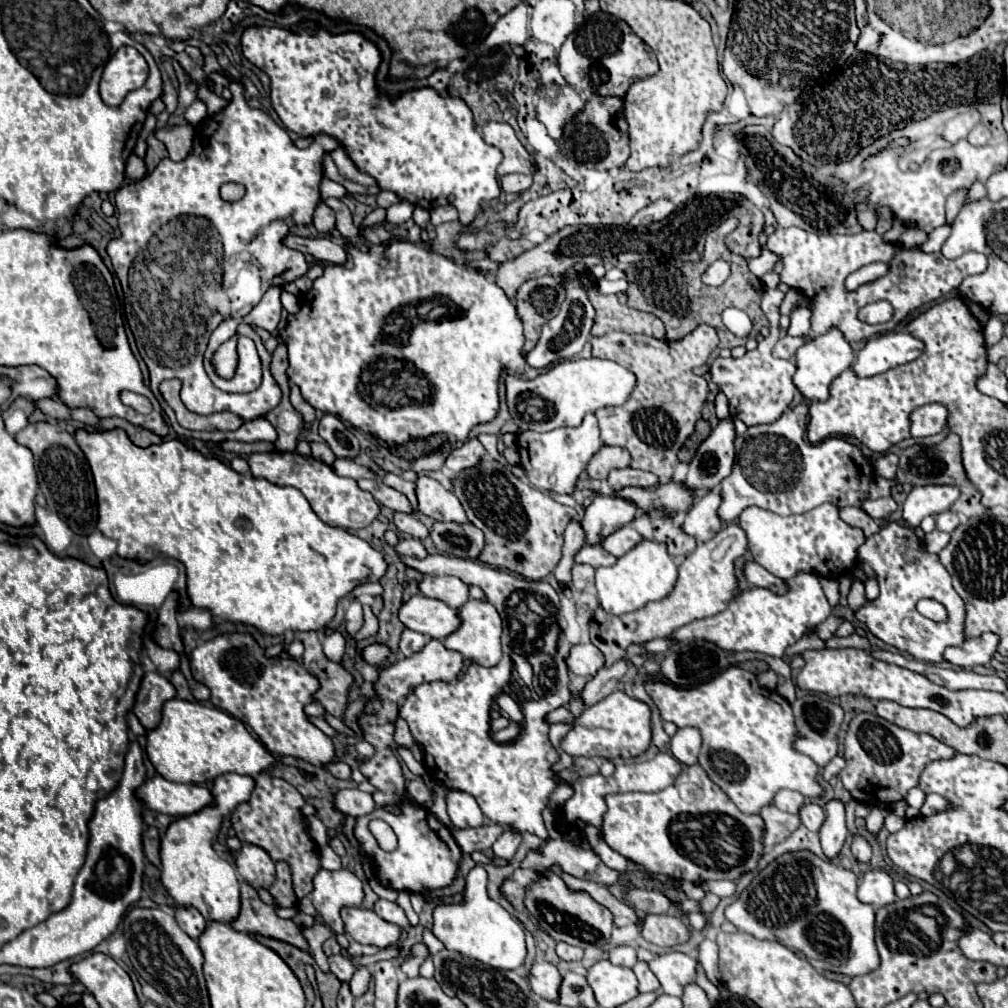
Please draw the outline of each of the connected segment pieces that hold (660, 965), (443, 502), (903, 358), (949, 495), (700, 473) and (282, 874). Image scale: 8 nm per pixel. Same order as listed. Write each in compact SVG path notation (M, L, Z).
M674 951L674 953L658 955L648 965L650 965L652 973L658 977L662 991L668 993L668 995L682 997L684 985L696 981L698 959L694 959L690 955Z
M420 475L416 481L416 497L418 497L418 511L428 515L436 521L454 521L454 523L468 523L464 507L460 505L458 497L444 489L438 481L428 475Z
M892 331L884 335L872 337L862 351L858 351L858 359L852 369L860 377L872 377L886 373L898 365L910 363L924 353L924 343L910 335L908 331Z
M926 485L914 487L904 501L902 507L902 521L910 527L918 527L926 515L938 515L948 511L950 505L960 497L960 489L952 485Z
M732 417L720 419L710 437L700 443L686 477L686 485L694 491L712 491L724 477L730 475L734 465L734 439L736 429Z
M284 861L278 863L278 881L270 887L270 895L278 903L278 907L294 907L298 903L292 889L292 873Z

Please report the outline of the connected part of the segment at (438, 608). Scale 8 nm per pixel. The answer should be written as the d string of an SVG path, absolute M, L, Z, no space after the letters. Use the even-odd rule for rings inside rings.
M414 595L400 607L400 621L408 629L432 639L444 639L460 627L458 609L440 599L430 599L424 595Z

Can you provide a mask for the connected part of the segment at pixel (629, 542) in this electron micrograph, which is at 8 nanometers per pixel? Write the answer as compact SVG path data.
M626 525L626 527L618 529L616 533L612 533L610 537L606 537L606 539L602 541L602 547L604 547L608 553L612 553L614 557L622 557L622 555L628 553L632 547L636 547L640 541L644 541L644 537L642 537L636 529L632 529L630 525Z

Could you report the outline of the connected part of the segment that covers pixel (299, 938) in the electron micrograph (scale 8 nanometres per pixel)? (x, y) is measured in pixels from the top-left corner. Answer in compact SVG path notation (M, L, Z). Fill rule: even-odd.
M242 881L242 911L240 917L232 923L236 931L248 935L264 935L284 943L290 943L302 951L310 951L308 941L302 935L302 927L298 927L292 919L280 919L276 915L276 907L264 903L256 889Z

